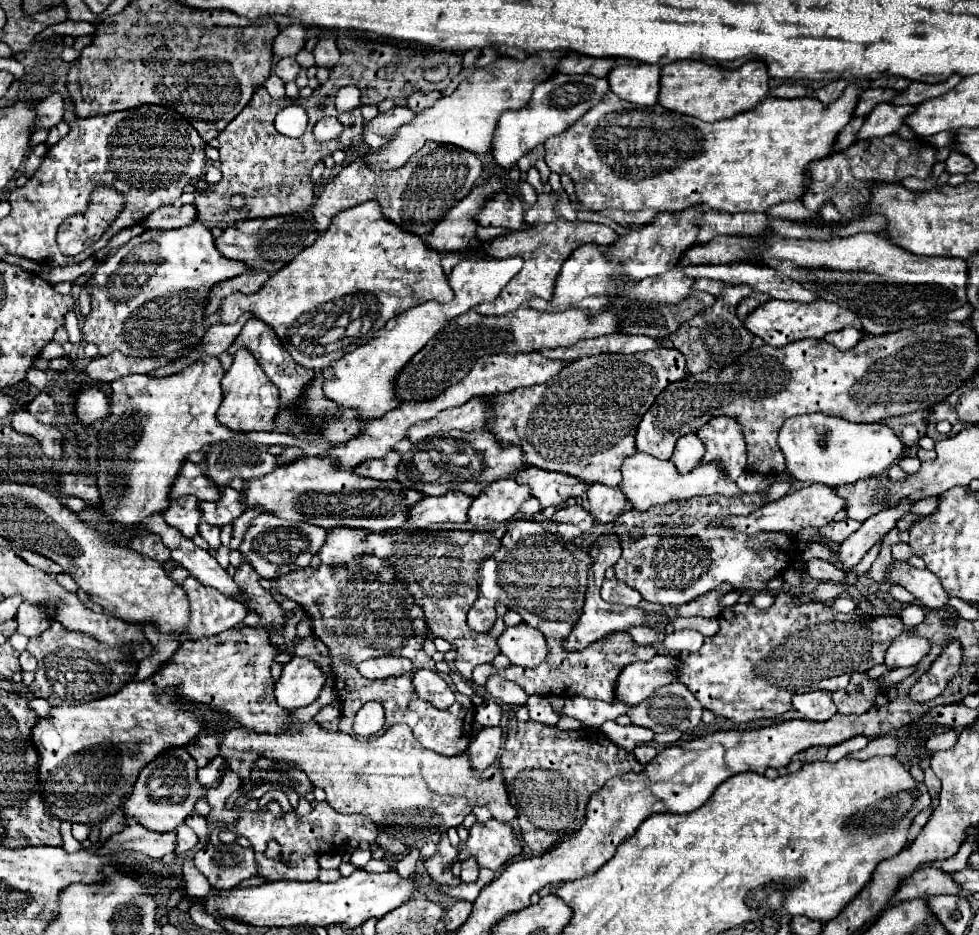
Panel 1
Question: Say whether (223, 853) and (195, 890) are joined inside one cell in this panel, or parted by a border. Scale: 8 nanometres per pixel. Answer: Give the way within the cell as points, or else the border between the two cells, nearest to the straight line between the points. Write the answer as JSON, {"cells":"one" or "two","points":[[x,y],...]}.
{"cells":"two","points":[[194,856],[195,867],[198,870],[200,870],[200,872],[208,879],[211,888]]}

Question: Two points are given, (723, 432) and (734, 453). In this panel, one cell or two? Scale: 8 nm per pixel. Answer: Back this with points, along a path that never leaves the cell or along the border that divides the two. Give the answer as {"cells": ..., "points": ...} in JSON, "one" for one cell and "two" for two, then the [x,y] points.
{"cells":"one","points":[[735,440]]}

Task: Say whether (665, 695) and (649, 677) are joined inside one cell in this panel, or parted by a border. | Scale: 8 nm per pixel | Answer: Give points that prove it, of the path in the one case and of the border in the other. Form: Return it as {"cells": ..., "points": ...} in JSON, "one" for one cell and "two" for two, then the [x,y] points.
{"cells":"two","points":[[631,707],[643,702],[660,686],[677,681]]}

